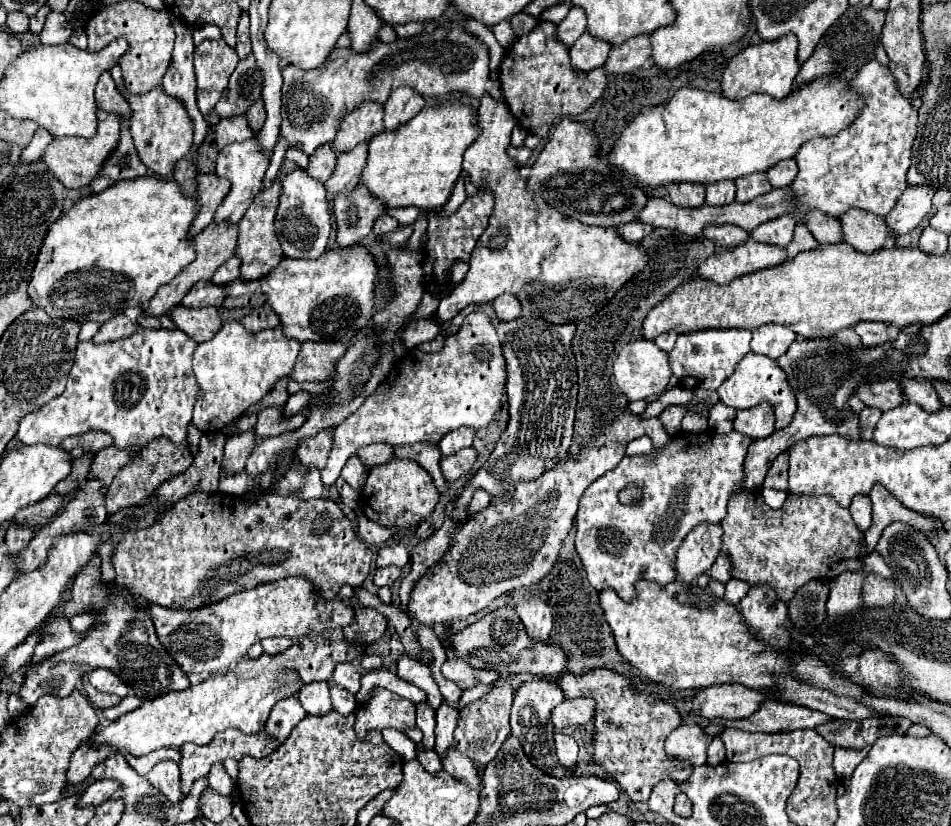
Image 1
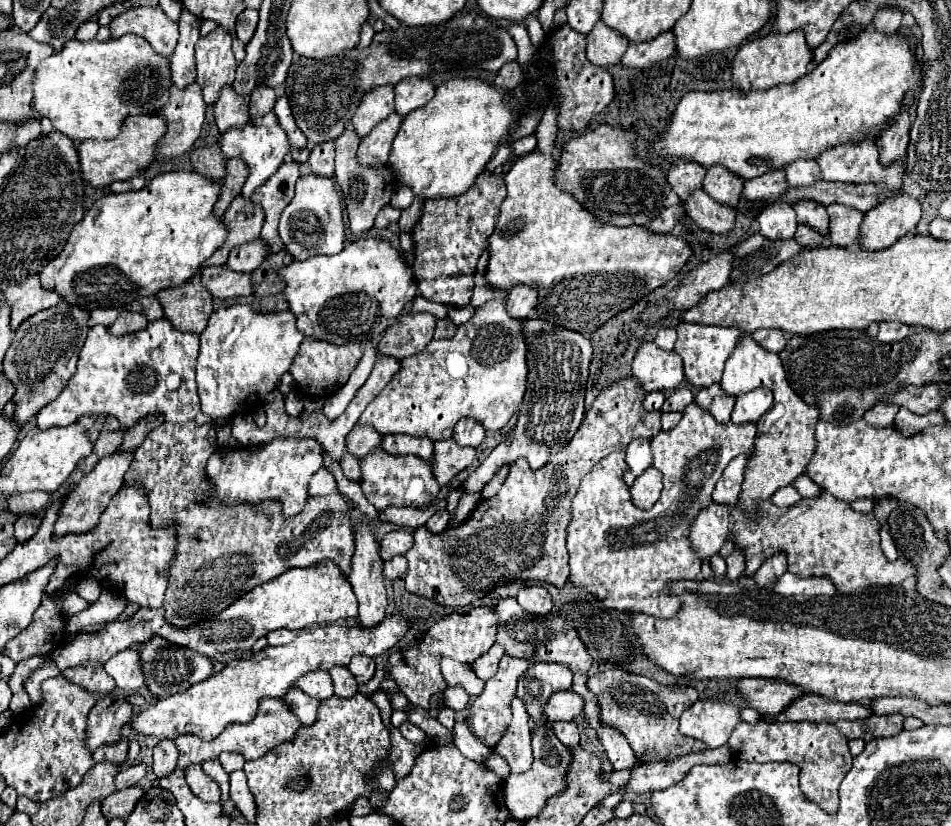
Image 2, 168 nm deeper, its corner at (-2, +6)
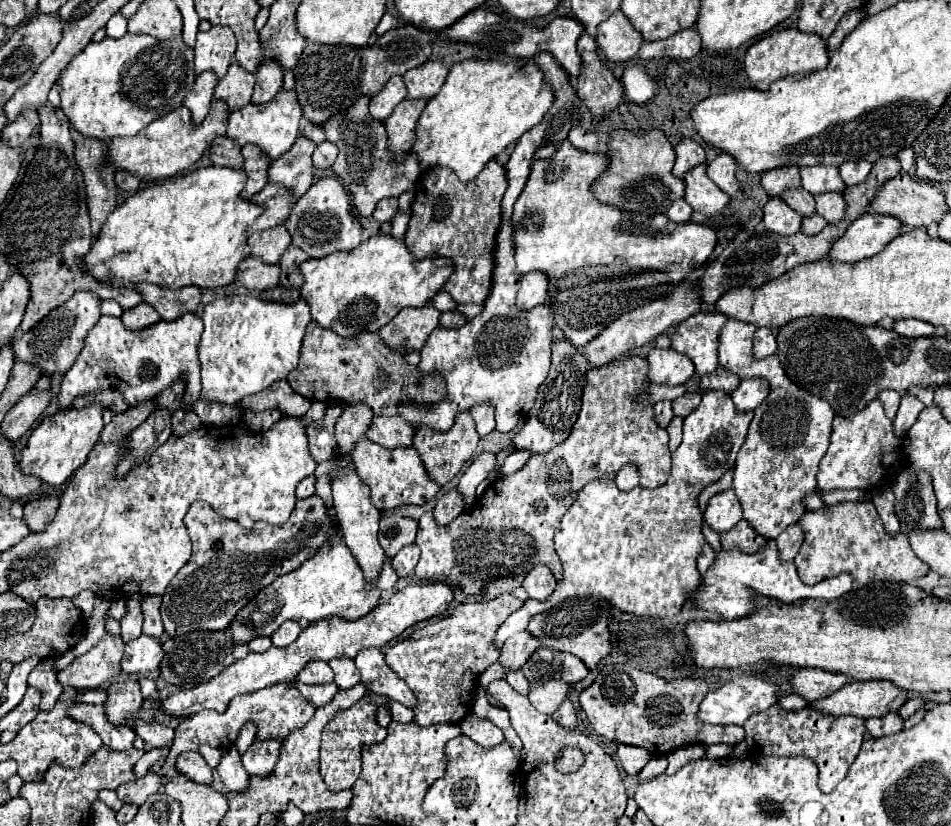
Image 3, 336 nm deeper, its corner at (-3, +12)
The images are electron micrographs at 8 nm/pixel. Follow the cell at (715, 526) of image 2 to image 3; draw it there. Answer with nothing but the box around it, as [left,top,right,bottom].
[703,490,743,534]

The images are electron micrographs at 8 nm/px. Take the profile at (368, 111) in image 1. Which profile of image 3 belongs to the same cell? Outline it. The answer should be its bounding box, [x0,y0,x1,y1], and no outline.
[369,76,407,120]

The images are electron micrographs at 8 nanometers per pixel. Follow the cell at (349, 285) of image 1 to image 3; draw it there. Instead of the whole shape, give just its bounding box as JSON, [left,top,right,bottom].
[301,234,453,338]

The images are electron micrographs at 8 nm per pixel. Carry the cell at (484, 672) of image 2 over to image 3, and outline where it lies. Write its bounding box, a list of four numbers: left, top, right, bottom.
[495,390,753,644]

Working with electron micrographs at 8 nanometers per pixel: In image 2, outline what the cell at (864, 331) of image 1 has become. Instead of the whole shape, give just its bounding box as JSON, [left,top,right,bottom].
[878,322,912,342]

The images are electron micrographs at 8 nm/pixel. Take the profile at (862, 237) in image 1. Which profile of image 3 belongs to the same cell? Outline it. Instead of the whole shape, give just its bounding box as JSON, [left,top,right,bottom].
[815,192,847,224]

